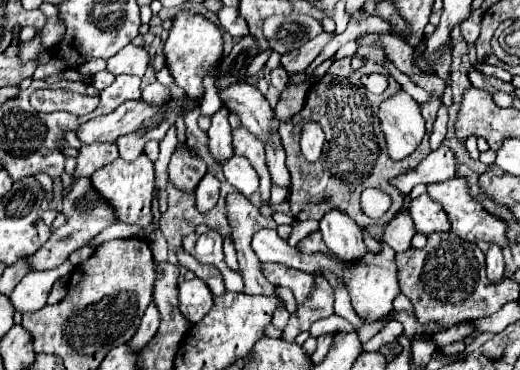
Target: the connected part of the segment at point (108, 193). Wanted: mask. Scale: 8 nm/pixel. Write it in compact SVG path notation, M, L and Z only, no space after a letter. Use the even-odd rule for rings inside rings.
M141 154L135 162L125 162L117 158L109 166L97 170L91 176L91 184L93 184L93 190L105 202L109 202L109 206L115 210L117 222L135 224L143 228L153 222L153 194L157 192L155 190L155 170L153 170L153 162L145 154Z

